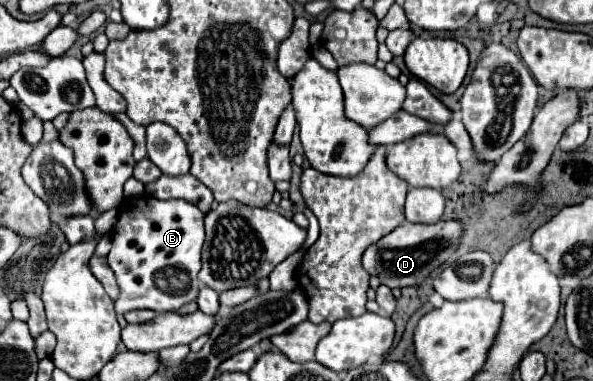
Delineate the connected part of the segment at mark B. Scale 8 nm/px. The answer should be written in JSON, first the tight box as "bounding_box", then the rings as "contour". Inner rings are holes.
{"bounding_box":[107,195,205,315],"contour":[[[143,195],[137,199],[141,199],[141,207],[132,204],[124,206],[120,211],[113,231],[113,247],[107,255],[109,267],[113,269],[117,283],[121,287],[121,295],[115,301],[115,313],[125,315],[131,309],[153,309],[157,313],[177,311],[183,303],[193,301],[199,291],[197,273],[202,267],[205,215],[199,211],[199,207],[183,199],[161,201],[151,195]],[[165,267],[183,269],[189,275],[189,279],[193,279],[193,285],[175,295],[157,289],[153,275]]]}

